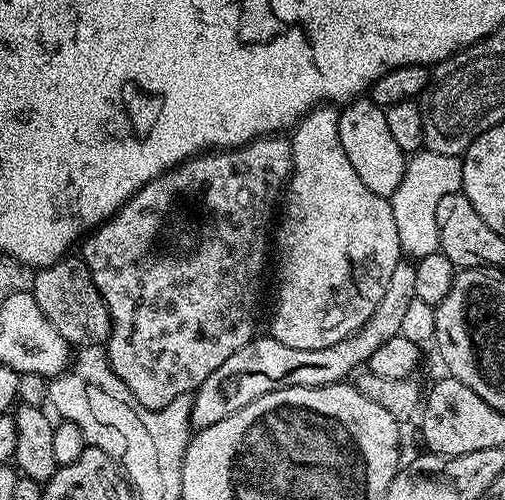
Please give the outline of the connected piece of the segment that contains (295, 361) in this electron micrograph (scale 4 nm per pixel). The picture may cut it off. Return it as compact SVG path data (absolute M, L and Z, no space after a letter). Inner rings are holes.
M401 259L395 270L391 270L387 290L383 290L383 298L379 298L379 306L375 306L371 318L367 318L358 332L335 342L335 346L323 346L323 350L295 350L295 346L283 346L283 342L268 334L248 340L239 350L235 350L235 354L231 354L231 358L227 358L227 362L223 362L223 366L219 366L219 370L215 370L215 374L211 374L211 378L207 378L207 382L197 388L191 406L190 425L197 430L215 426L215 422L223 422L223 418L235 414L235 410L275 390L322 388L348 381L358 369L368 365L371 354L375 354L383 342L401 334L403 317L407 315L411 302L417 299L416 269L416 263Z

